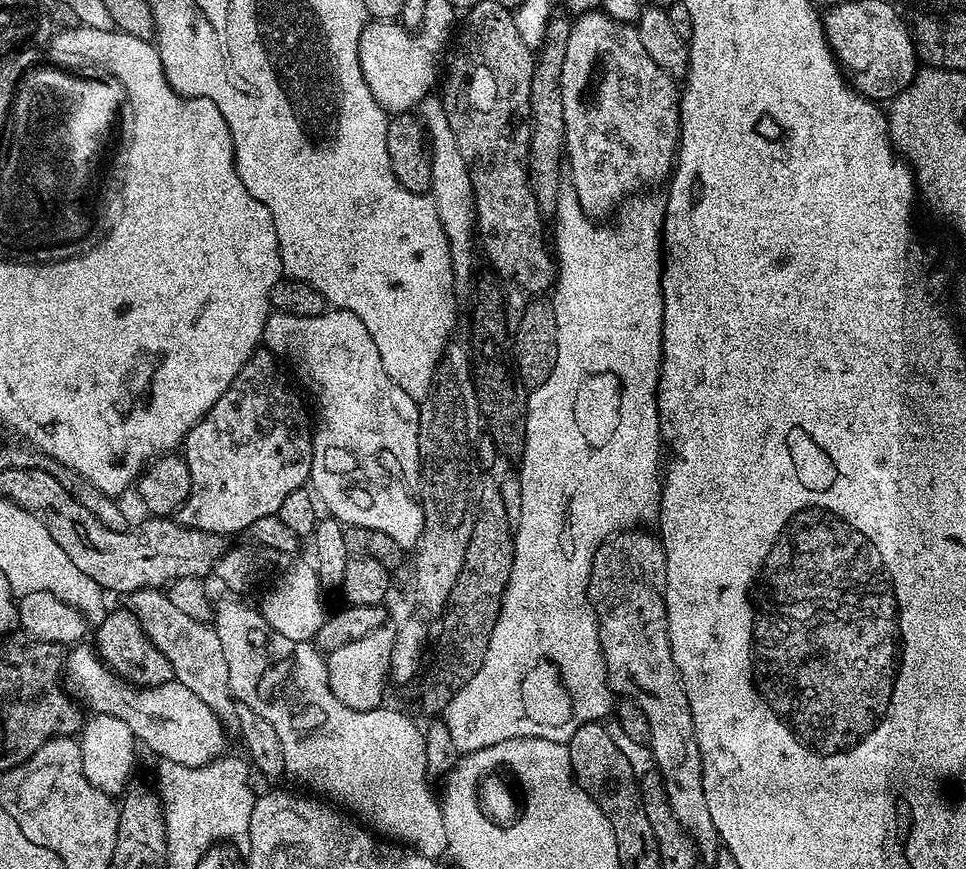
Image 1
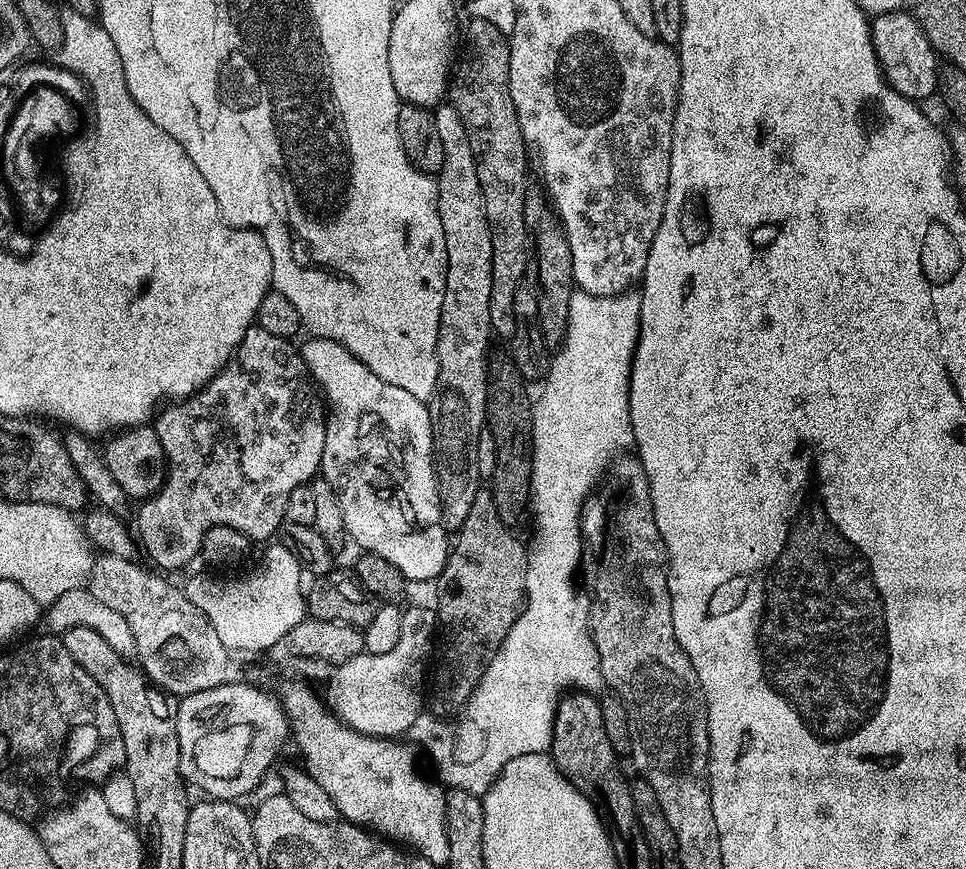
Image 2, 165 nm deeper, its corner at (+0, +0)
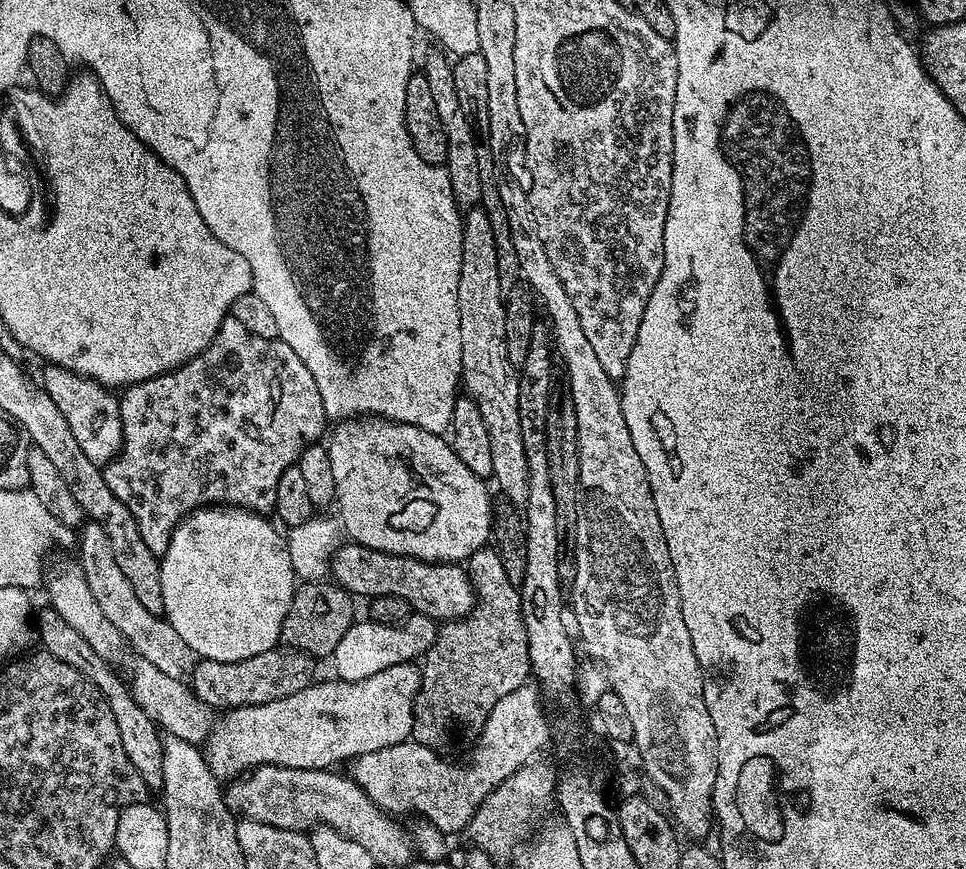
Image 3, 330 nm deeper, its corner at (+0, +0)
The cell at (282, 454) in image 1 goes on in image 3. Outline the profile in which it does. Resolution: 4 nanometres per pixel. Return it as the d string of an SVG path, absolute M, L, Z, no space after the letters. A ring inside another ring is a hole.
M230 314L225 316L222 326L218 326L218 334L214 334L206 350L202 350L172 372L163 372L161 376L127 385L119 393L118 399L122 418L122 446L118 455L103 465L102 471L106 478L106 486L110 486L110 491L118 498L118 502L122 502L122 506L126 506L130 514L134 514L134 522L138 522L138 531L142 533L142 542L146 542L147 548L154 550L154 554L158 557L166 554L176 525L197 508L227 506L244 508L248 512L271 513L278 498L278 478L282 478L282 474L286 474L286 470L299 461L304 448L321 439L324 424L329 423L326 410L322 406L322 394L318 394L314 374L306 370L306 362L302 362L302 358L298 358L298 354L294 354L294 350L290 350L286 342L282 342L279 338L275 340L258 338L258 334L250 334L250 330L246 330L246 326L242 326L242 322L238 322L238 318Z

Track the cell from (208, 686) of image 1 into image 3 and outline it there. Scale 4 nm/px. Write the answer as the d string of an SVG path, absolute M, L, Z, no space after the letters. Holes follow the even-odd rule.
M91 522L85 523L79 529L78 535L80 535L78 563L86 574L86 583L90 585L102 614L106 614L106 618L110 618L110 622L118 626L121 635L130 648L136 651L135 655L139 659L154 662L154 666L158 666L162 674L170 674L170 678L184 680L191 677L198 661L196 653L190 650L190 646L186 646L186 642L182 642L182 638L178 638L178 630L170 626L167 618L150 614L150 610L146 610L146 606L138 602L130 582L126 582L118 562L114 562L114 550L110 550L110 538L106 538L102 526Z

